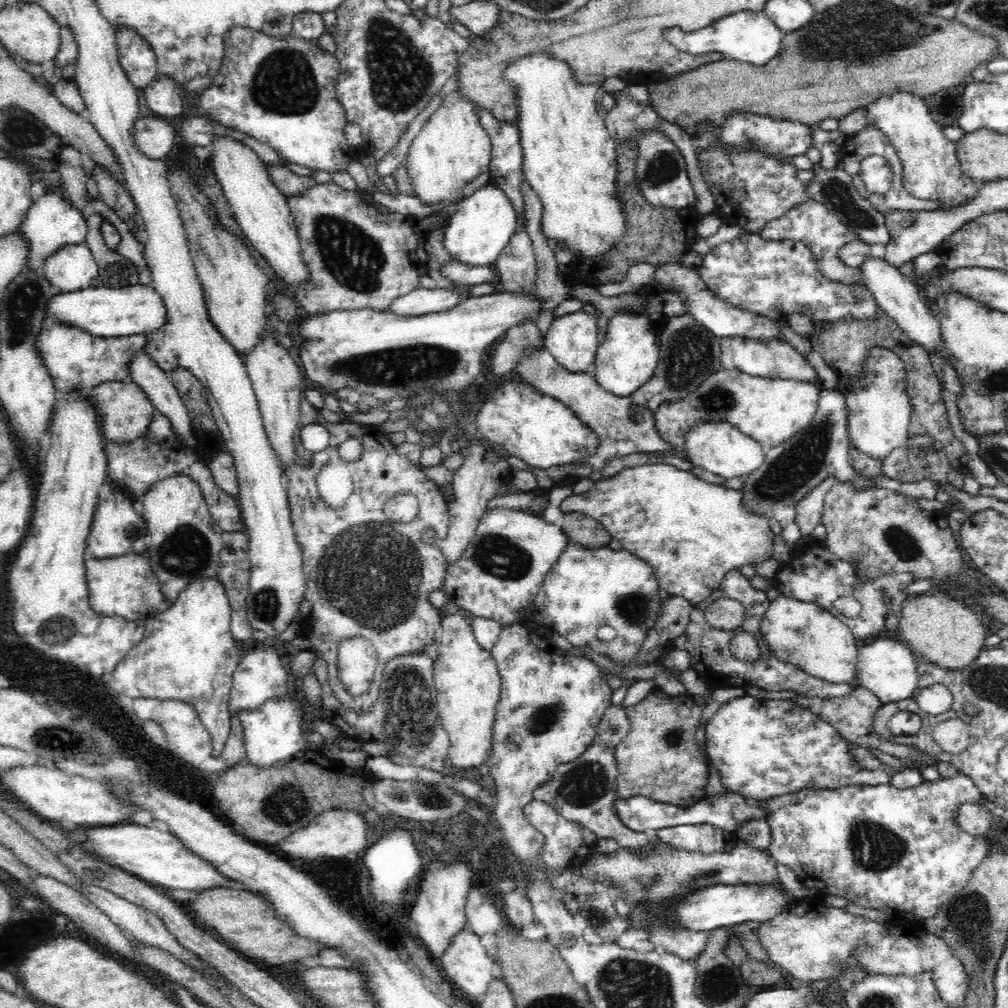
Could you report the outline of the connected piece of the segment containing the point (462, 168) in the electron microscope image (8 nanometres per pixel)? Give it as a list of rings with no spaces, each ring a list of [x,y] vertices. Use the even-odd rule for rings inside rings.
[[[457,87],[444,98],[412,140],[406,155],[408,173],[414,186],[412,195],[426,206],[456,201],[468,182],[489,170],[492,145],[488,131],[480,122],[478,110],[482,110],[480,103],[464,97],[462,87]]]

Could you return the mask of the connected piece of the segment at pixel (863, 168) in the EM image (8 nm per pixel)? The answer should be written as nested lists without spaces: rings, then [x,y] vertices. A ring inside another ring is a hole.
[[[873,154],[866,156],[860,162],[859,175],[864,183],[866,191],[870,194],[883,195],[891,187],[893,170],[891,165],[882,156]]]

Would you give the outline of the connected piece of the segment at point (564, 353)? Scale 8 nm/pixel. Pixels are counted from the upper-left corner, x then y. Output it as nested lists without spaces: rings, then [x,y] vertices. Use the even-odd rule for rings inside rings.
[[[583,310],[554,318],[544,349],[570,372],[591,372],[599,348],[596,319]]]

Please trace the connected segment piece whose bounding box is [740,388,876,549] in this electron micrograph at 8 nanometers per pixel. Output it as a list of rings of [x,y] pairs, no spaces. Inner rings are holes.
[[[821,389],[817,412],[805,429],[799,430],[792,438],[766,450],[765,459],[760,468],[743,477],[742,488],[744,505],[750,511],[762,513],[770,520],[776,520],[782,527],[781,535],[785,543],[794,549],[802,536],[795,521],[797,504],[806,494],[816,489],[826,478],[839,485],[850,485],[852,490],[872,490],[876,487],[872,481],[866,482],[850,464],[850,441],[847,431],[848,417],[846,401],[842,389]]]

